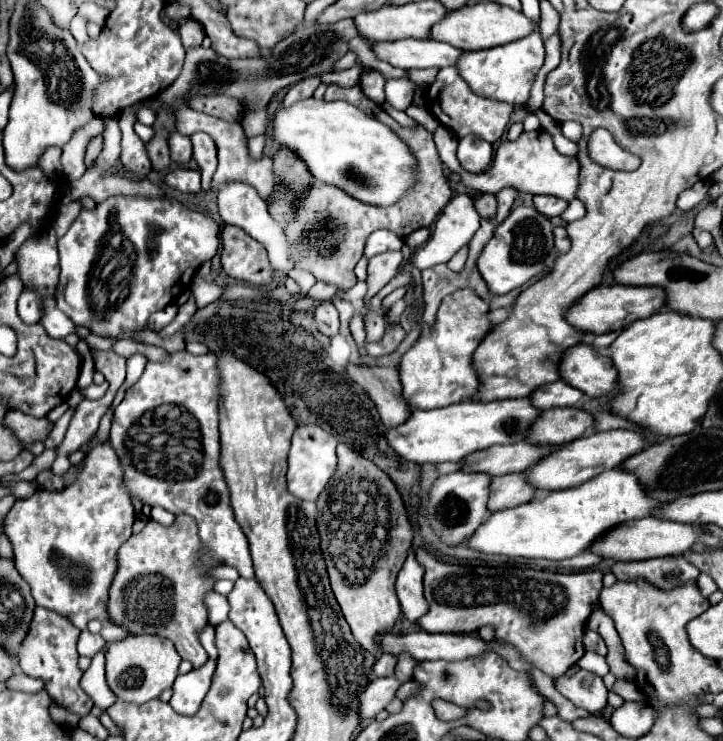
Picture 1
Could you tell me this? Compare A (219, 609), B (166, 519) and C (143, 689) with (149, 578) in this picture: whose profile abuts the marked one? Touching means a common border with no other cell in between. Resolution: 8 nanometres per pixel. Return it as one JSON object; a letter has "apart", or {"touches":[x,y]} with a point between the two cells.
{"A":{"touches":[205,606]},"B":{"touches":[161,524]},"C":{"touches":[163,637]}}

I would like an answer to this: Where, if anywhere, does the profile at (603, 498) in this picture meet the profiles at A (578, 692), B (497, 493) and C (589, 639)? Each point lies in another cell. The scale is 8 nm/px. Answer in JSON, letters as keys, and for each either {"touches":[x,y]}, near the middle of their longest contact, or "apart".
{"A":"apart","B":{"touches":[515,506]},"C":"apart"}

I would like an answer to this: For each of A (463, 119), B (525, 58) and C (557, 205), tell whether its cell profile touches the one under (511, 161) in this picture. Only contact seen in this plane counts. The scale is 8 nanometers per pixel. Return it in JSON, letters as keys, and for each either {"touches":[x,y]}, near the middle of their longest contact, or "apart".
{"A":{"touches":[450,131]},"B":"apart","C":{"touches":[551,195]}}

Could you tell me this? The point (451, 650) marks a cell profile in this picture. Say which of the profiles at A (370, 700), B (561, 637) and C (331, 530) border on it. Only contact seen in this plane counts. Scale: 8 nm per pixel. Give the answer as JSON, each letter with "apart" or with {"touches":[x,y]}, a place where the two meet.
{"A":"apart","B":{"touches":[516,650]},"C":{"touches":[375,636]}}

